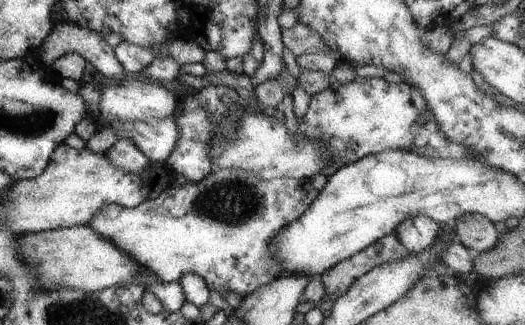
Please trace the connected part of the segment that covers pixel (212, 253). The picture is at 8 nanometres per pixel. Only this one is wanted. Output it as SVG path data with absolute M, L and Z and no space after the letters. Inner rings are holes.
M218 169L195 183L189 182L181 187L162 187L154 197L135 207L119 204L103 206L86 225L97 235L114 243L139 265L150 268L163 283L177 281L185 272L192 271L223 297L227 290L232 290L244 298L248 293L282 276L280 267L269 251L269 240L284 225L296 220L318 193L309 179L282 177L265 181L244 171Z

